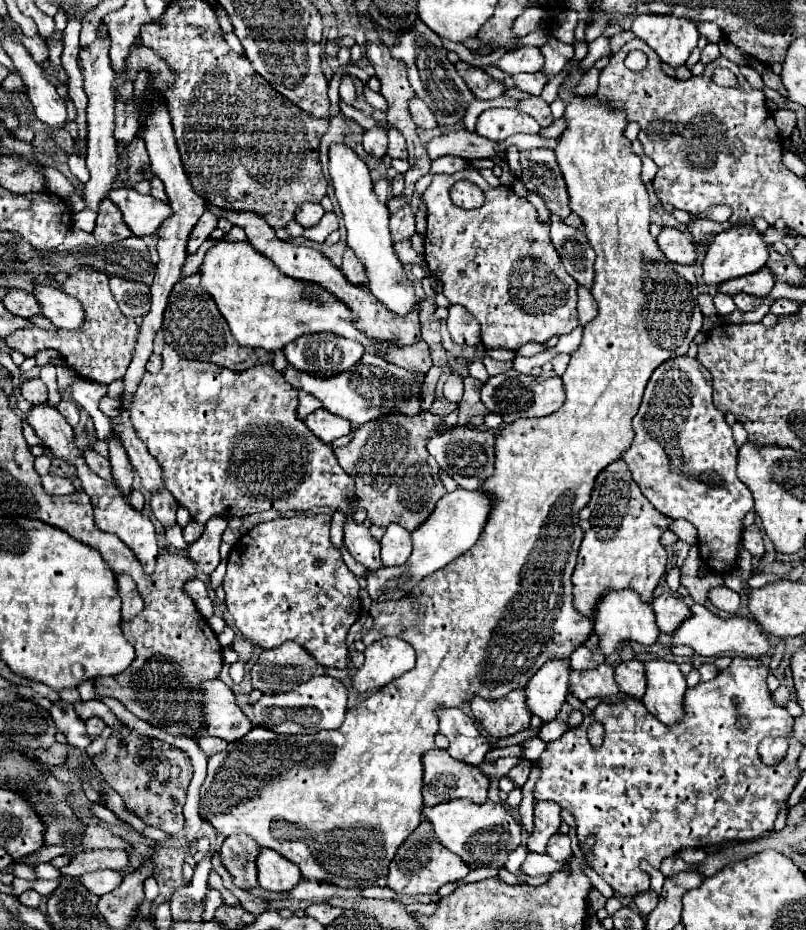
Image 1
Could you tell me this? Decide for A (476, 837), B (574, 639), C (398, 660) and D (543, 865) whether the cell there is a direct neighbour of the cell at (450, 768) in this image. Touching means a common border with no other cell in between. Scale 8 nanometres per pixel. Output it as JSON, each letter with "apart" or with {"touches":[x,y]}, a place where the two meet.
{"A":{"touches":[456,798]},"B":{"touches":[422,774]},"C":"apart","D":"apart"}

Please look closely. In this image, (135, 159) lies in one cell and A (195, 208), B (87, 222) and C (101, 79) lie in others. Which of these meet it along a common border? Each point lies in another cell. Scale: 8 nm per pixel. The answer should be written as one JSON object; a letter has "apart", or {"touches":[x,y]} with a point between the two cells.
{"A":{"touches":[146,150]},"B":"apart","C":{"touches":[116,149]}}

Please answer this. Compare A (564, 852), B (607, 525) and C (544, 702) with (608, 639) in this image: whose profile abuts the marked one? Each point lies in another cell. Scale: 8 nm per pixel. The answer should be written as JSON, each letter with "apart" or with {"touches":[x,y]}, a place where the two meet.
{"A":"apart","B":{"touches":[616,589]},"C":"apart"}

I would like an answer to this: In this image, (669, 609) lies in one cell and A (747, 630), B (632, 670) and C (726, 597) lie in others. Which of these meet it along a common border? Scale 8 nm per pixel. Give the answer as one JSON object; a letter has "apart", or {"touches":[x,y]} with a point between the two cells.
{"A":{"touches":[679,624]},"B":"apart","C":"apart"}

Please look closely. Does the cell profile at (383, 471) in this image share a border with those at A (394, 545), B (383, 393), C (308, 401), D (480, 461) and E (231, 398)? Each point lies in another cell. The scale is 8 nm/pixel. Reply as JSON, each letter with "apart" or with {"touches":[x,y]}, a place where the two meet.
{"A":{"touches":[399,525]},"B":{"touches":[388,415]},"C":"apart","D":{"touches":[430,453]},"E":{"touches":[345,471]}}

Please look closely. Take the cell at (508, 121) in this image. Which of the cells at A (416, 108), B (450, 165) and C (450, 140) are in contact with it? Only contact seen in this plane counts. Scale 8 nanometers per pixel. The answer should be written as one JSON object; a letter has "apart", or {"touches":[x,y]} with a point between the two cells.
{"A":"apart","B":"apart","C":{"touches":[484,137]}}

